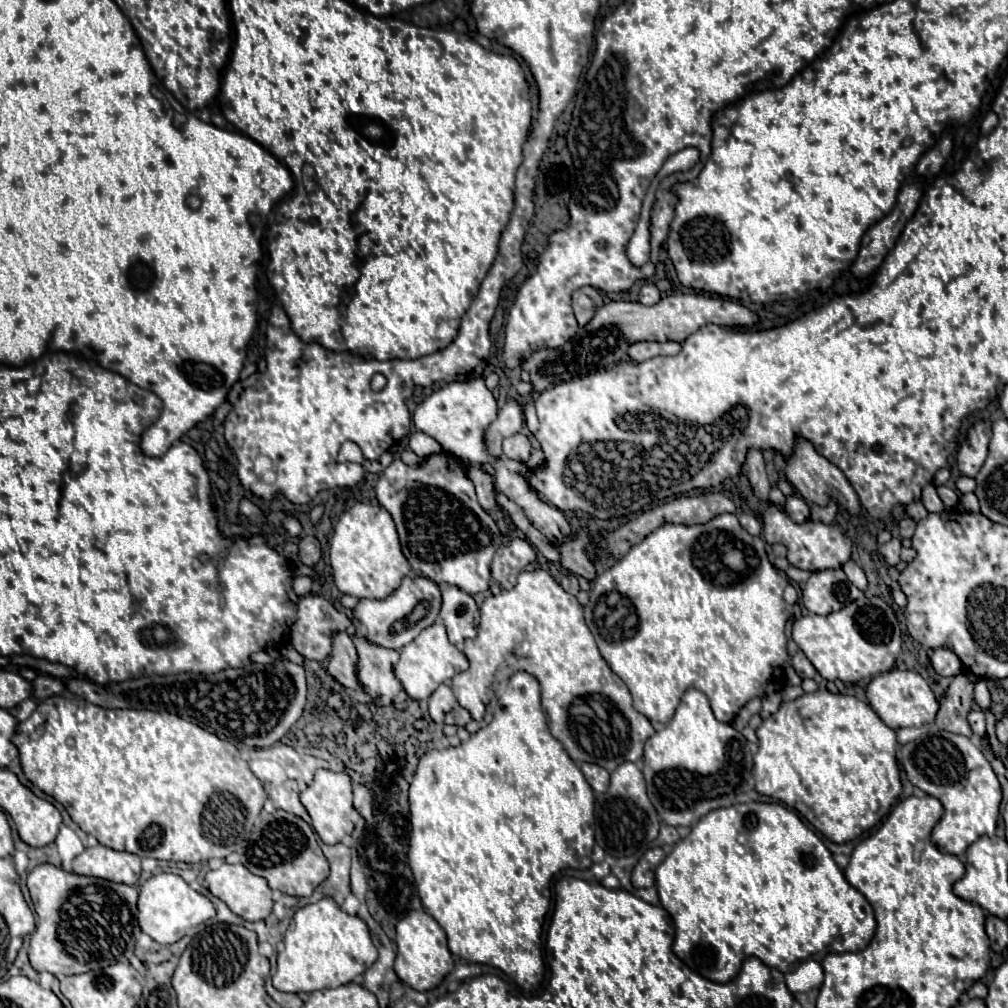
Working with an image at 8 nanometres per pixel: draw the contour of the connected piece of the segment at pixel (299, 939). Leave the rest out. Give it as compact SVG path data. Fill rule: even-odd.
M324 897L318 903L298 909L284 935L284 951L278 953L278 967L272 985L284 993L318 991L326 987L340 987L362 975L378 957L372 945L366 923L344 913L332 899Z

